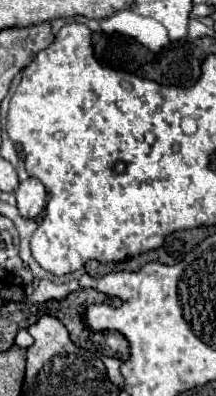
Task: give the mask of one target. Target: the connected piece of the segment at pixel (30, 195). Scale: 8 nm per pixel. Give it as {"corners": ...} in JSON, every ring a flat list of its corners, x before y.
{"corners":[[28,177,26,181,20,183,20,187,16,189,16,199,18,199,18,209,20,215,34,219,36,215,40,215,40,211,44,209,44,197,46,197,46,189,42,185,42,181,38,181,36,177]]}

